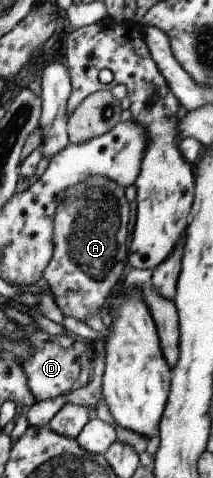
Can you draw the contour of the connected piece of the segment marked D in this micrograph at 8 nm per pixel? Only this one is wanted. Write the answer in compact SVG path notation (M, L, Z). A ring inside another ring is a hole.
M34 330L29 334L27 339L32 345L33 355L29 357L27 361L20 361L19 359L16 360L19 362L19 365L25 372L27 387L29 388L29 391L31 392L35 401L53 399L57 396L64 395L77 387L76 378L78 378L78 372L80 372L80 365L78 365L76 358L81 354L81 352L84 353L90 351L91 346L87 342L76 336L73 336L71 339L70 336L66 336L66 334L48 335L40 330Z

